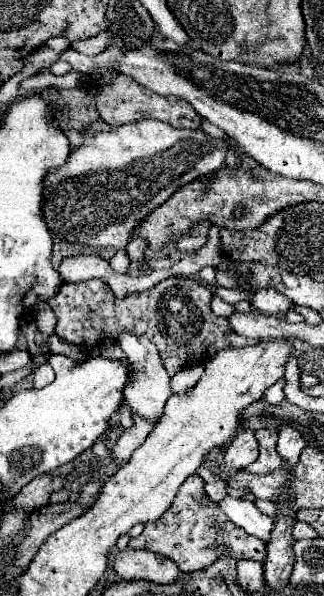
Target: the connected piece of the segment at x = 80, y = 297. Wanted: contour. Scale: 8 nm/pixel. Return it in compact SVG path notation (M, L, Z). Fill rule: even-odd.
M167 277L153 289L143 293L115 299L111 289L101 279L89 279L81 283L63 283L55 297L49 299L49 307L57 317L55 333L79 347L97 347L101 339L117 339L121 329L151 339L161 355L163 367L169 375L175 375L187 365L203 365L221 349L227 349L225 331L231 331L223 317L211 313L211 289L193 277Z

